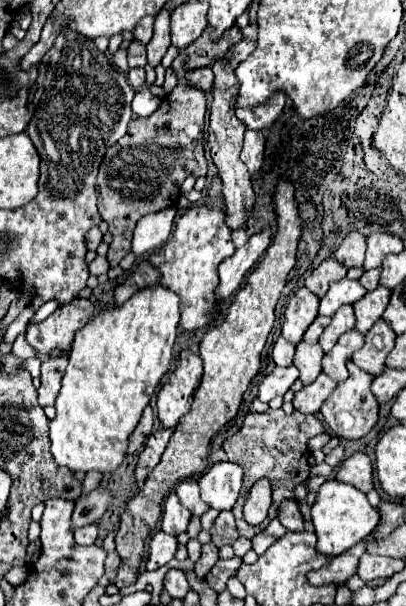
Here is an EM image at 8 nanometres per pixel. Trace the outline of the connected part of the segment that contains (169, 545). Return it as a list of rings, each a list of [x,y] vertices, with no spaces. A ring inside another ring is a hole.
[[[154,532],[154,536],[150,538],[148,544],[148,560],[146,560],[146,570],[158,570],[160,566],[168,564],[174,554],[176,554],[178,542],[174,536],[166,534],[166,532]]]

